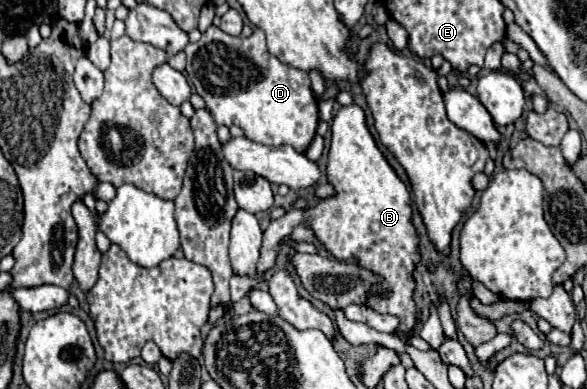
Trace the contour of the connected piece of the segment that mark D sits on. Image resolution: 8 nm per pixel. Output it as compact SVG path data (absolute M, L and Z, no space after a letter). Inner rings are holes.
M210 26L202 34L202 38L196 44L188 44L184 52L188 56L186 78L194 86L196 94L200 94L202 100L206 102L206 110L212 114L216 124L240 126L244 130L244 136L258 144L266 146L288 144L298 152L306 152L316 134L318 124L318 106L310 90L310 76L302 70L282 64L276 56L272 56L266 50L266 36L260 28L254 28L254 34L250 38L242 38L224 34L220 28Z

